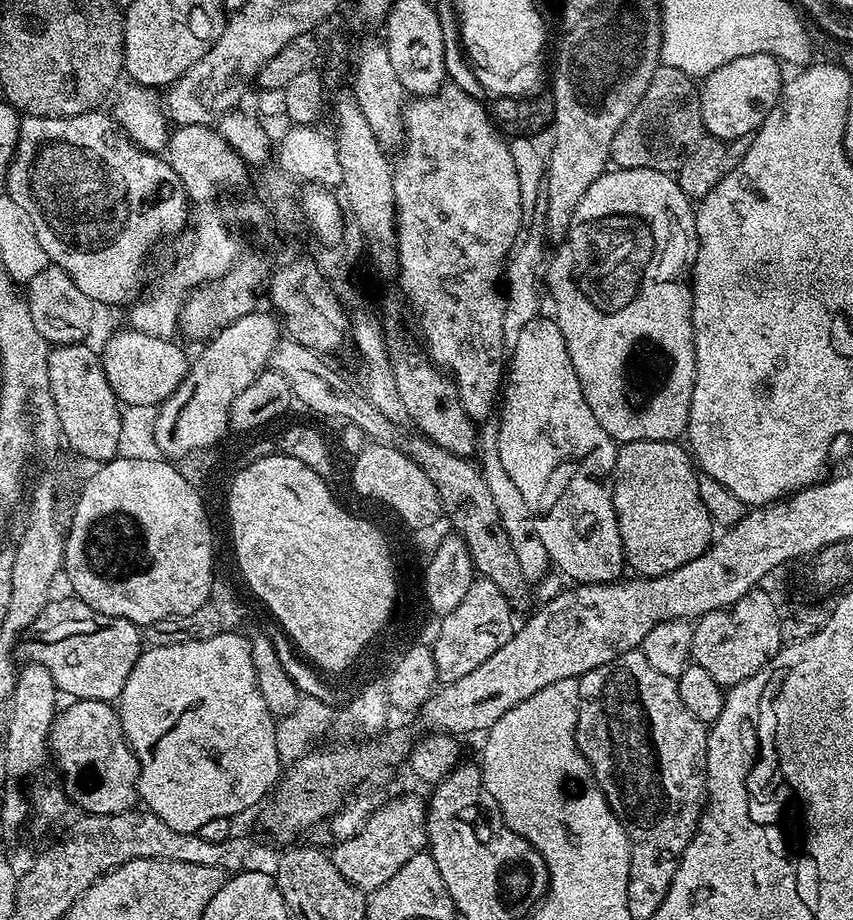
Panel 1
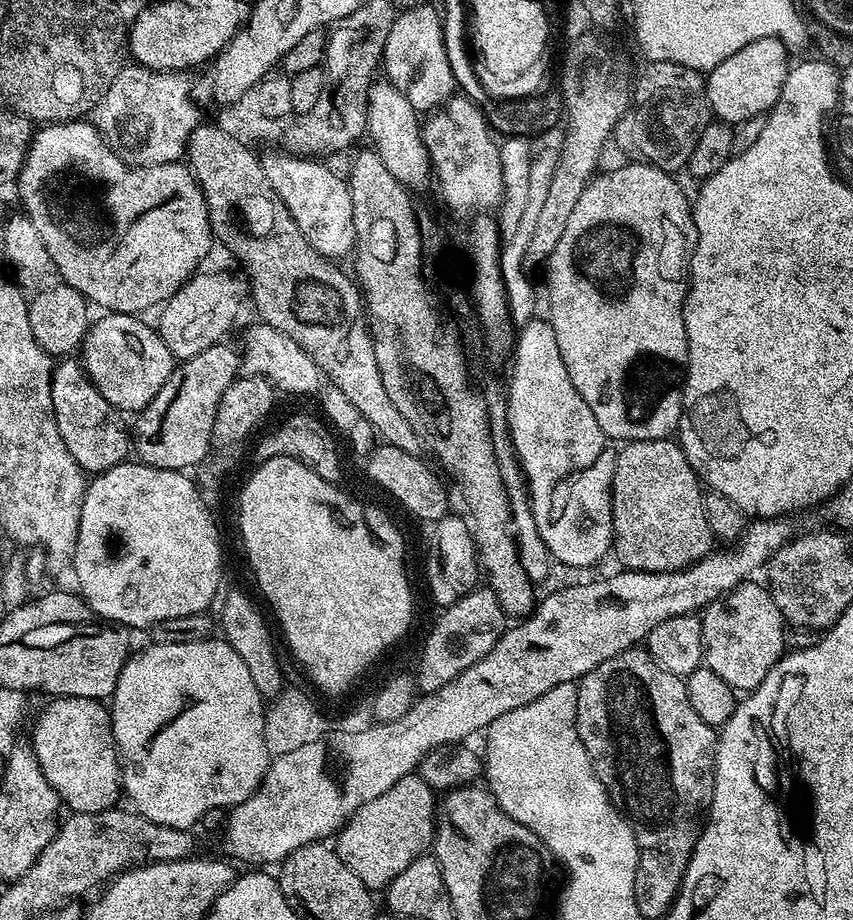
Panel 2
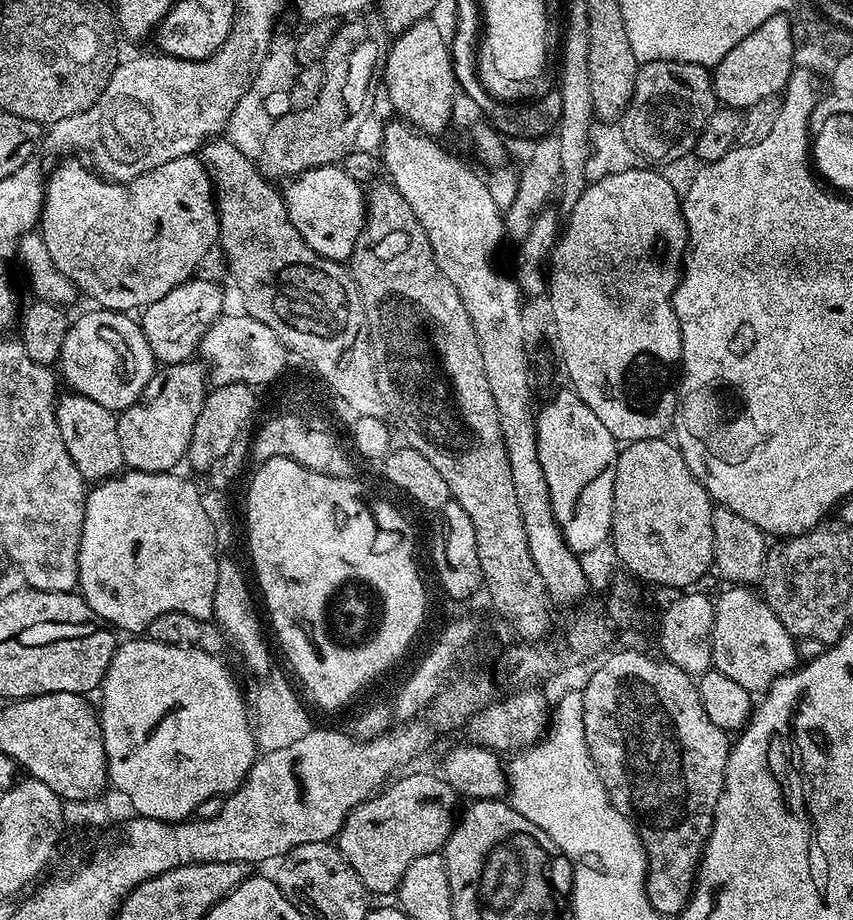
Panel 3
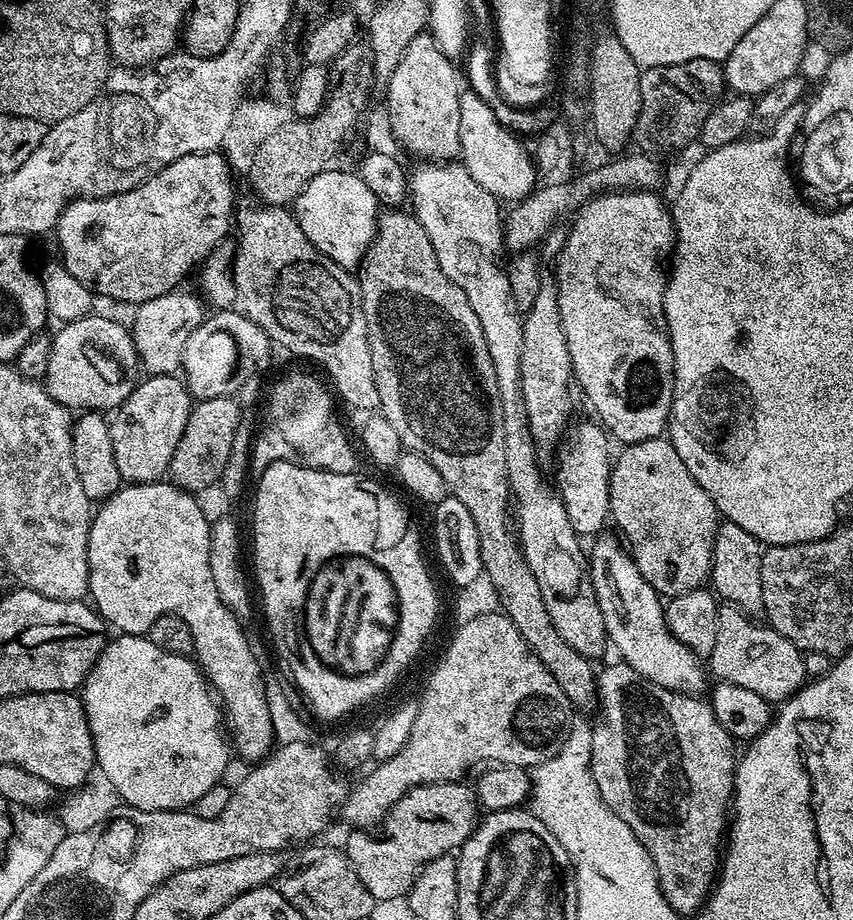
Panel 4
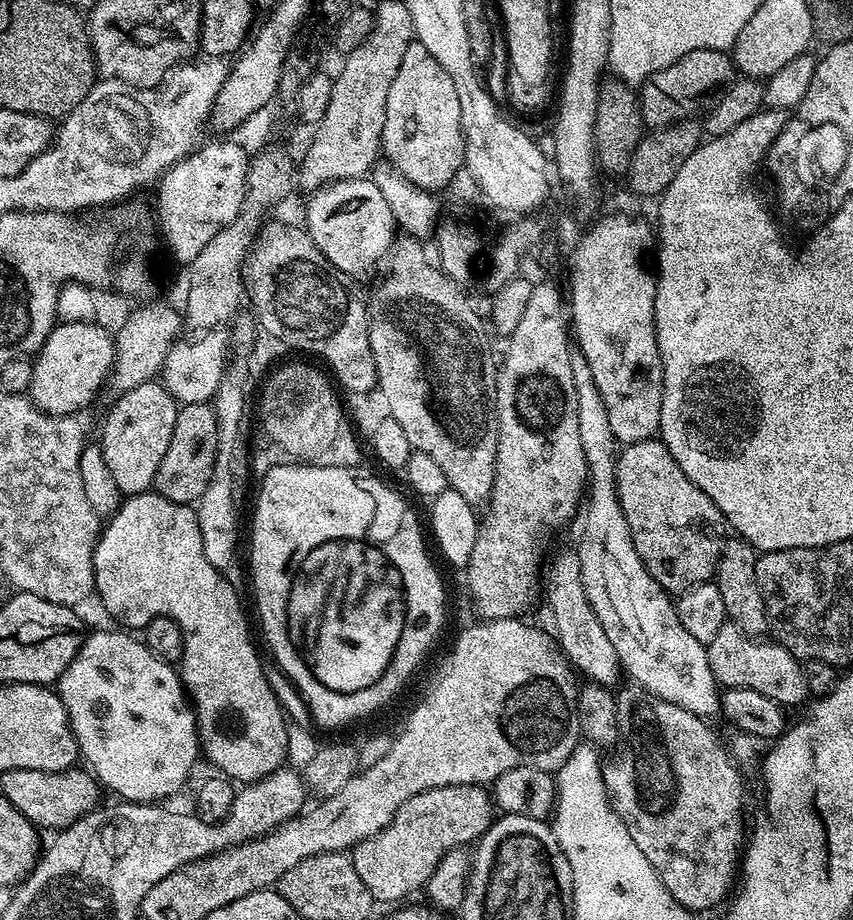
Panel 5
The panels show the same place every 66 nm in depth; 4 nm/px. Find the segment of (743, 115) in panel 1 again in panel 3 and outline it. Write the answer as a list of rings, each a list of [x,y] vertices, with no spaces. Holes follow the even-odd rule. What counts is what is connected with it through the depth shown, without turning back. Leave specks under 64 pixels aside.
[[[784,14],[771,16],[715,64],[712,85],[723,107],[747,110],[754,102],[762,102],[762,98],[780,96],[788,87],[794,71],[792,59],[796,56],[796,40],[792,37],[792,24],[786,17]]]

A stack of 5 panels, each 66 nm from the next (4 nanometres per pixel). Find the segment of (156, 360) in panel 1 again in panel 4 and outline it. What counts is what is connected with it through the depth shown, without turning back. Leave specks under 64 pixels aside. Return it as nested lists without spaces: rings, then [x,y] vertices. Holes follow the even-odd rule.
[[[99,314],[84,316],[69,324],[60,324],[57,329],[52,336],[50,362],[42,377],[42,383],[50,398],[54,398],[63,408],[69,410],[115,410],[122,402],[126,402],[126,398],[130,398],[130,394],[136,388],[142,372],[140,356],[132,341],[131,331],[125,325],[123,328],[118,321]]]

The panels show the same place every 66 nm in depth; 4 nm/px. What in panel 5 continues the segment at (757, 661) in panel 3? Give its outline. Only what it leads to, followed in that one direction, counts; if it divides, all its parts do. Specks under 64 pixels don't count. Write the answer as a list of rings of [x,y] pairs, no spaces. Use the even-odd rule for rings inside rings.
[[[726,622],[722,630],[718,630],[714,642],[710,642],[706,647],[710,670],[717,685],[724,688],[758,690],[758,694],[766,694],[766,698],[778,702],[781,706],[800,703],[803,705],[809,699],[803,663],[796,660],[794,654],[790,654],[790,650],[786,650],[781,644],[768,638],[748,636],[737,624]]]

